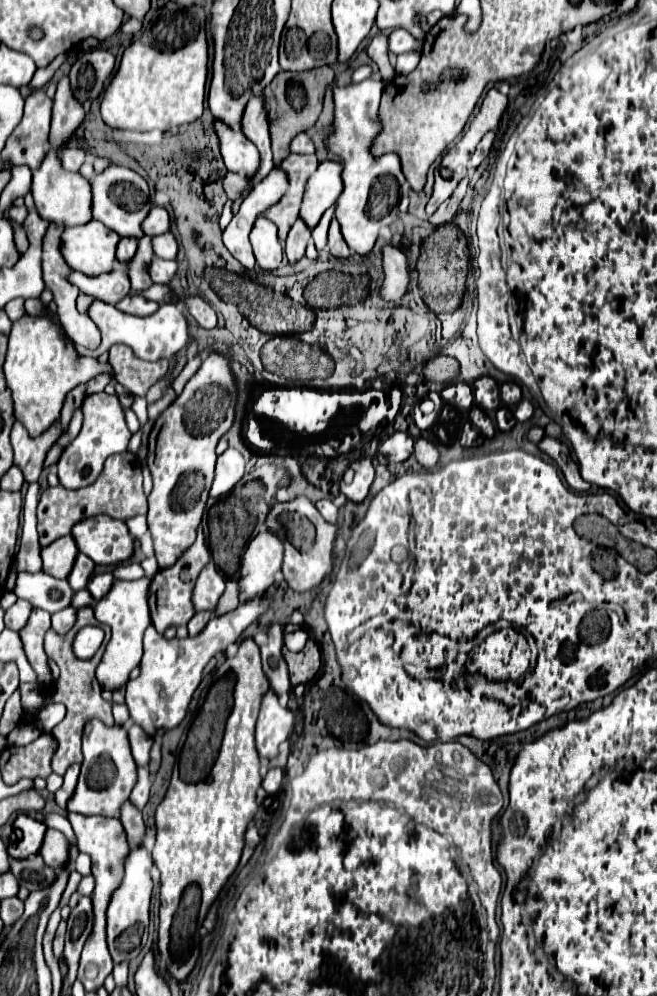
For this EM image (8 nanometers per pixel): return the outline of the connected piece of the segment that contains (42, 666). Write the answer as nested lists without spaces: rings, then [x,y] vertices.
[[[33,609],[29,623],[19,633],[21,641],[25,645],[27,659],[37,673],[39,685],[49,685],[53,681],[49,665],[47,665],[47,655],[45,655],[45,649],[43,649],[43,637],[47,633],[47,627],[49,627],[49,613],[43,611],[43,609]]]

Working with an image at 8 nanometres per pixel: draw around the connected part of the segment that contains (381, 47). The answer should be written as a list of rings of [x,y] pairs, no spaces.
[[[383,33],[375,35],[367,47],[367,55],[377,63],[383,81],[392,77],[392,65],[388,58],[389,37],[387,35],[383,35]]]

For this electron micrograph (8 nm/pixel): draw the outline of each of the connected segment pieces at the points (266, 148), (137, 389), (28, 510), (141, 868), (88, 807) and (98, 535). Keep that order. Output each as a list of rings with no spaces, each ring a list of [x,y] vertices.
[[[255,95],[243,113],[243,131],[249,141],[255,143],[255,147],[261,153],[261,171],[257,173],[255,181],[261,181],[275,165],[271,155],[271,135],[269,135],[269,121],[265,115],[265,99],[261,95]]]
[[[113,345],[109,351],[109,363],[115,369],[115,379],[135,395],[145,395],[153,383],[167,373],[167,359],[149,363],[133,355],[125,345]]]
[[[29,483],[29,491],[25,495],[23,505],[23,535],[21,535],[21,547],[17,553],[17,571],[31,571],[39,573],[43,569],[41,555],[39,555],[39,535],[37,535],[37,519],[35,519],[35,507],[39,499],[39,483]]]
[[[139,847],[139,849],[131,849],[129,857],[125,859],[125,877],[123,877],[123,883],[119,885],[119,889],[113,893],[111,897],[111,903],[109,903],[109,909],[107,909],[107,943],[109,943],[109,949],[111,949],[111,955],[115,959],[121,959],[115,955],[115,949],[117,949],[117,937],[127,931],[129,927],[133,925],[143,925],[147,927],[149,925],[149,901],[151,901],[151,889],[153,889],[153,881],[149,877],[149,869],[153,865],[153,859],[149,857],[147,849],[145,847]]]
[[[91,719],[83,731],[81,775],[79,775],[73,799],[69,799],[67,803],[67,811],[119,819],[121,805],[129,799],[129,793],[135,787],[135,783],[137,783],[137,765],[129,751],[125,727],[119,727],[119,725],[107,727],[99,719]]]
[[[97,515],[73,527],[73,537],[81,553],[91,557],[97,565],[119,565],[133,557],[133,537],[125,521]]]

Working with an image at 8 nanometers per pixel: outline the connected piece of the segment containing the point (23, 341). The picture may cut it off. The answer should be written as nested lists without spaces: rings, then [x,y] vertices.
[[[25,315],[13,323],[9,335],[9,351],[3,365],[7,385],[13,393],[15,417],[35,437],[43,433],[61,413],[65,395],[79,383],[87,383],[97,375],[113,375],[109,363],[101,363],[95,357],[81,357],[71,343],[67,343],[59,327],[47,317]]]

